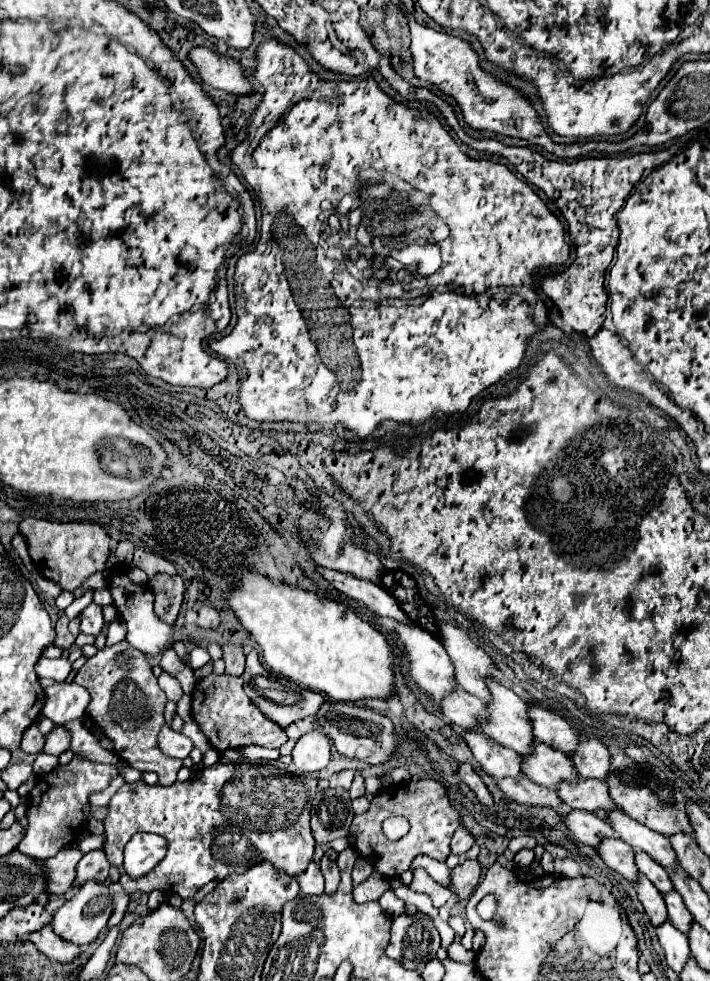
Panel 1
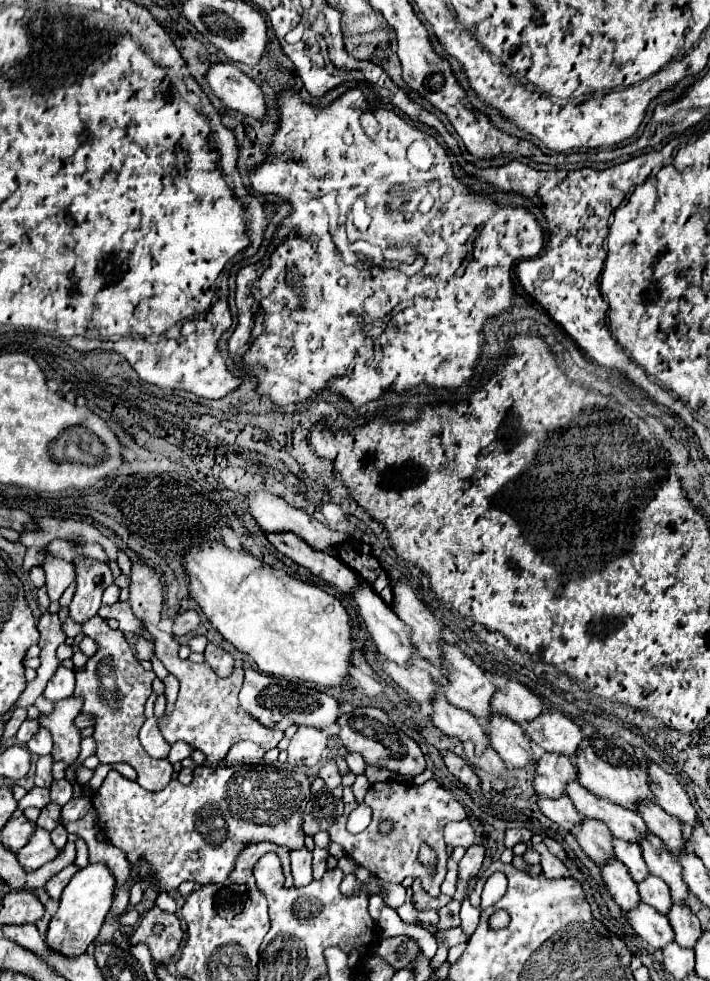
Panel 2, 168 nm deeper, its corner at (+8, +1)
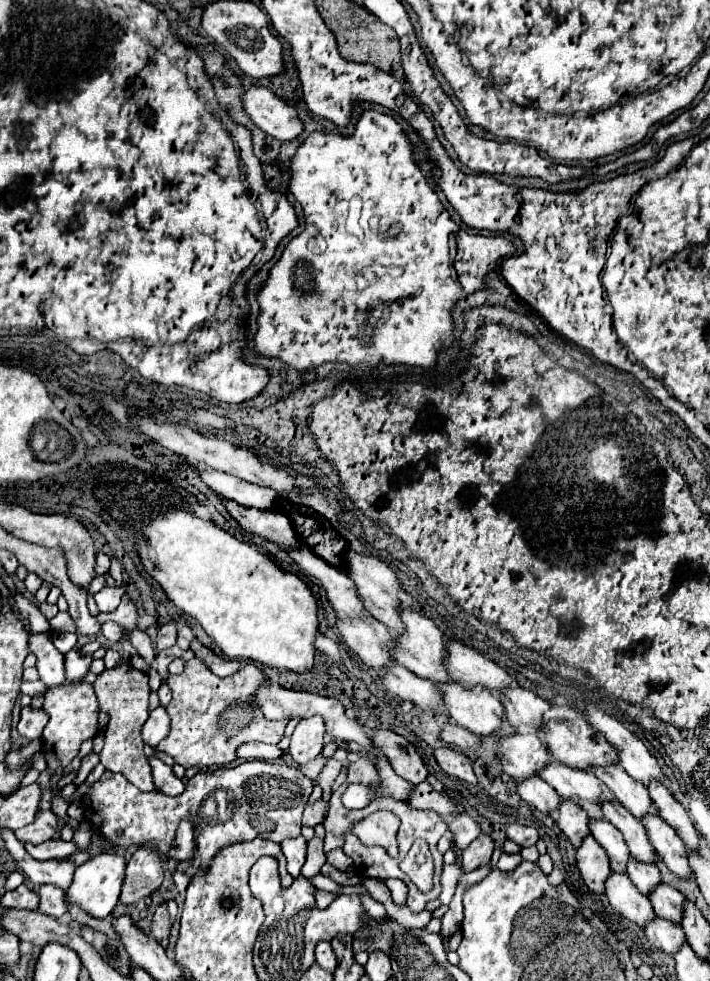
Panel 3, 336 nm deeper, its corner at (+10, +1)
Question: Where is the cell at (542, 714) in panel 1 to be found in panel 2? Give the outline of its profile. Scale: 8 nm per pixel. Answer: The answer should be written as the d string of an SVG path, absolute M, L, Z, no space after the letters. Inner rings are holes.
M495 676L493 678L493 684L497 686L497 694L493 696L493 710L511 718L513 722L521 724L521 722L531 722L535 720L541 712L543 712L543 702L539 700L539 696L535 696L531 690L527 690L523 684L519 682L513 682L513 680L507 680L507 678L501 678L501 676Z

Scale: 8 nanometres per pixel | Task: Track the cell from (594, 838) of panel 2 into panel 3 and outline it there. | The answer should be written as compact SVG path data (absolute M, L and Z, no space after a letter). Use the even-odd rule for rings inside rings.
M563 800L557 808L557 812L553 812L553 818L557 822L557 826L563 830L563 834L571 840L573 846L579 846L579 842L589 834L587 830L587 812L569 800Z

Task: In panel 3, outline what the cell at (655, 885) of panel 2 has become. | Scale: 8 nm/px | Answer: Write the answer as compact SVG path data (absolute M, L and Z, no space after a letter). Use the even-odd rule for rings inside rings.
M629 856L629 862L627 862L627 876L643 894L649 894L651 886L657 886L661 882L659 868L655 864L637 862L633 856Z

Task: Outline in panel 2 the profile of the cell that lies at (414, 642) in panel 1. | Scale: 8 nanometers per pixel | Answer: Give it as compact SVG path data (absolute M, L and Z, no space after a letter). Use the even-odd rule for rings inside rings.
M371 586L357 588L351 596L357 602L361 620L377 644L379 654L399 666L411 666L411 656L417 654L417 648L411 642L409 626L401 622L389 606L385 606L383 598L373 592Z

